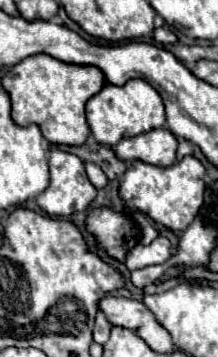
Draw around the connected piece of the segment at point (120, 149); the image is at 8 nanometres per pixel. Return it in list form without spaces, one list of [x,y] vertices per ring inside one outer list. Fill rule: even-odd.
[[[152,129],[148,133],[122,139],[114,153],[122,161],[144,161],[150,165],[174,165],[178,139],[166,129]]]

